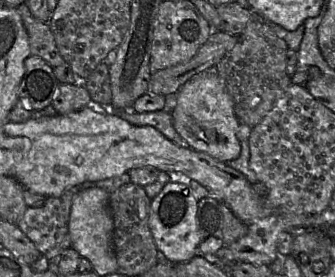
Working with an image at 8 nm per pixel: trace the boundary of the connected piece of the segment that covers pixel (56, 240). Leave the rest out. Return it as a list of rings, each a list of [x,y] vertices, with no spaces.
[[[68,189],[58,196],[47,197],[42,206],[28,207],[16,224],[50,261],[71,247],[68,224],[77,193],[75,189]]]

